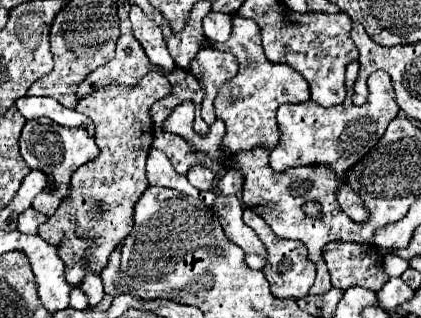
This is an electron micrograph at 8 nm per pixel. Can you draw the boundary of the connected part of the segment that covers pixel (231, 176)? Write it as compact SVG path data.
M229 169L223 179L219 181L219 191L223 195L233 195L241 191L241 173L237 173L237 169Z

